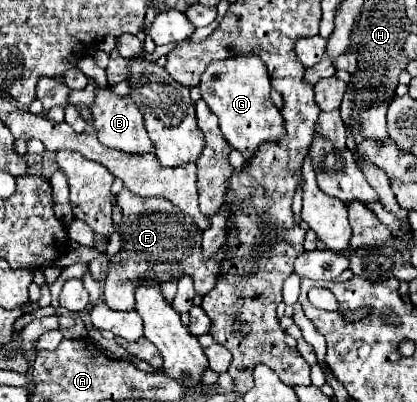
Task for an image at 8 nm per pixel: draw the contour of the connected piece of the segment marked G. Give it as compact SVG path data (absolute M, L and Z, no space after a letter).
M243 54L227 60L211 62L201 74L199 82L201 98L207 102L211 112L219 118L221 132L231 148L239 150L247 160L255 156L257 148L265 142L275 142L283 136L281 112L269 98L271 80L267 66L255 54Z

